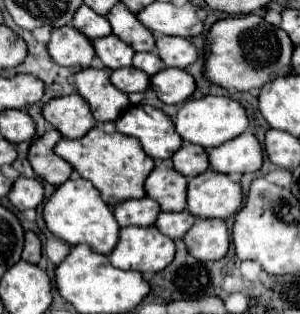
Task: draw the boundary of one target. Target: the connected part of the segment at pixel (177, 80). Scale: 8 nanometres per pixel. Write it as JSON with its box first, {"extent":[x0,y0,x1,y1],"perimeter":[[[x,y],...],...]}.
{"extent":[151,67,195,103],"perimeter":[[[167,67],[151,77],[151,89],[163,103],[183,103],[195,91],[195,79],[185,69]]]}

